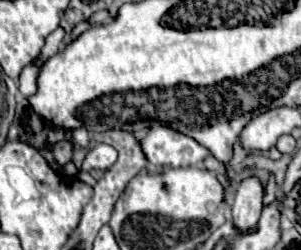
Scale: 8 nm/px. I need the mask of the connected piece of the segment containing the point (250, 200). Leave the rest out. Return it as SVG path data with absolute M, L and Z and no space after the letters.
M249 176L239 182L235 192L233 222L239 230L253 230L263 208L263 184L257 176Z

